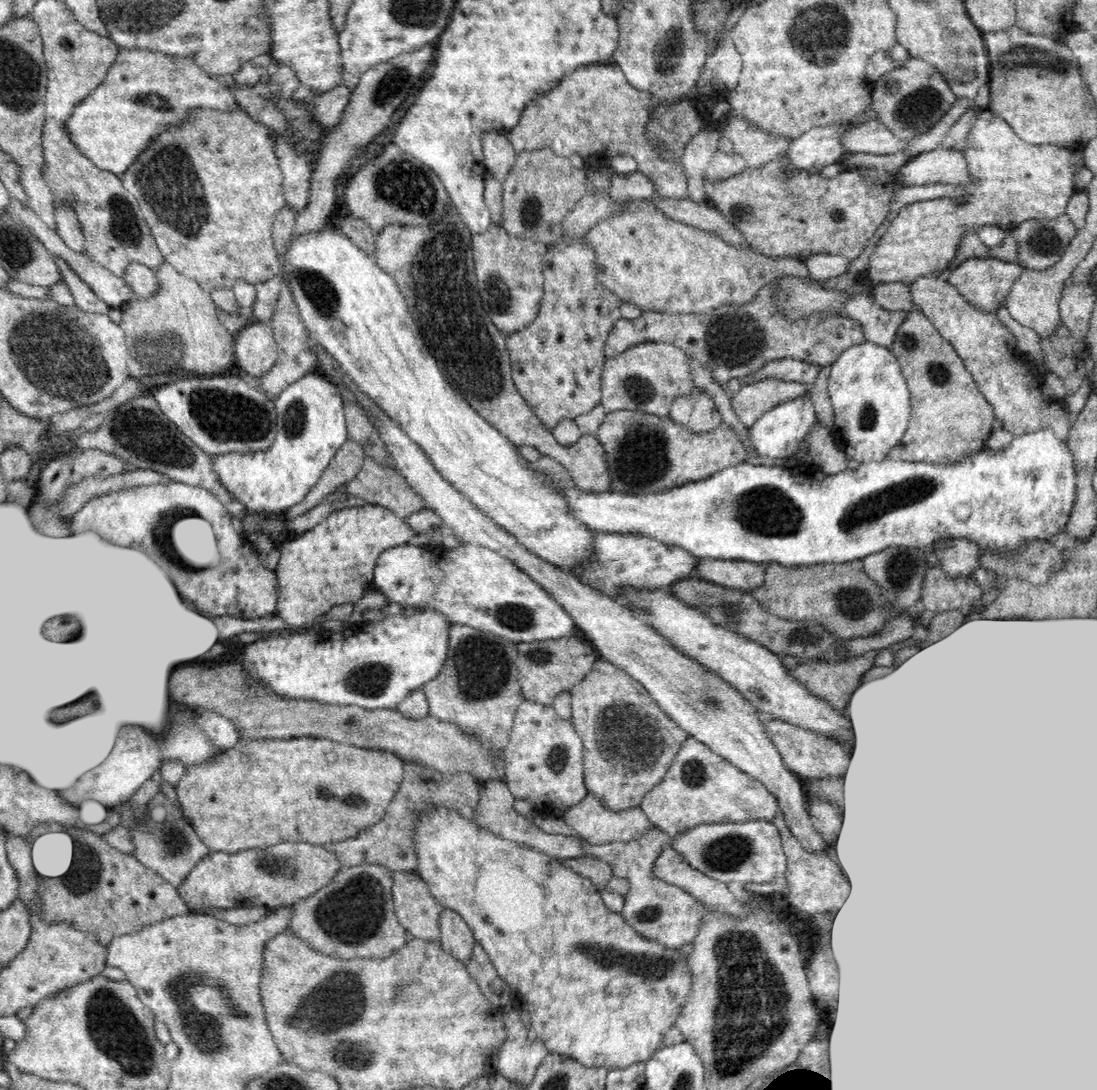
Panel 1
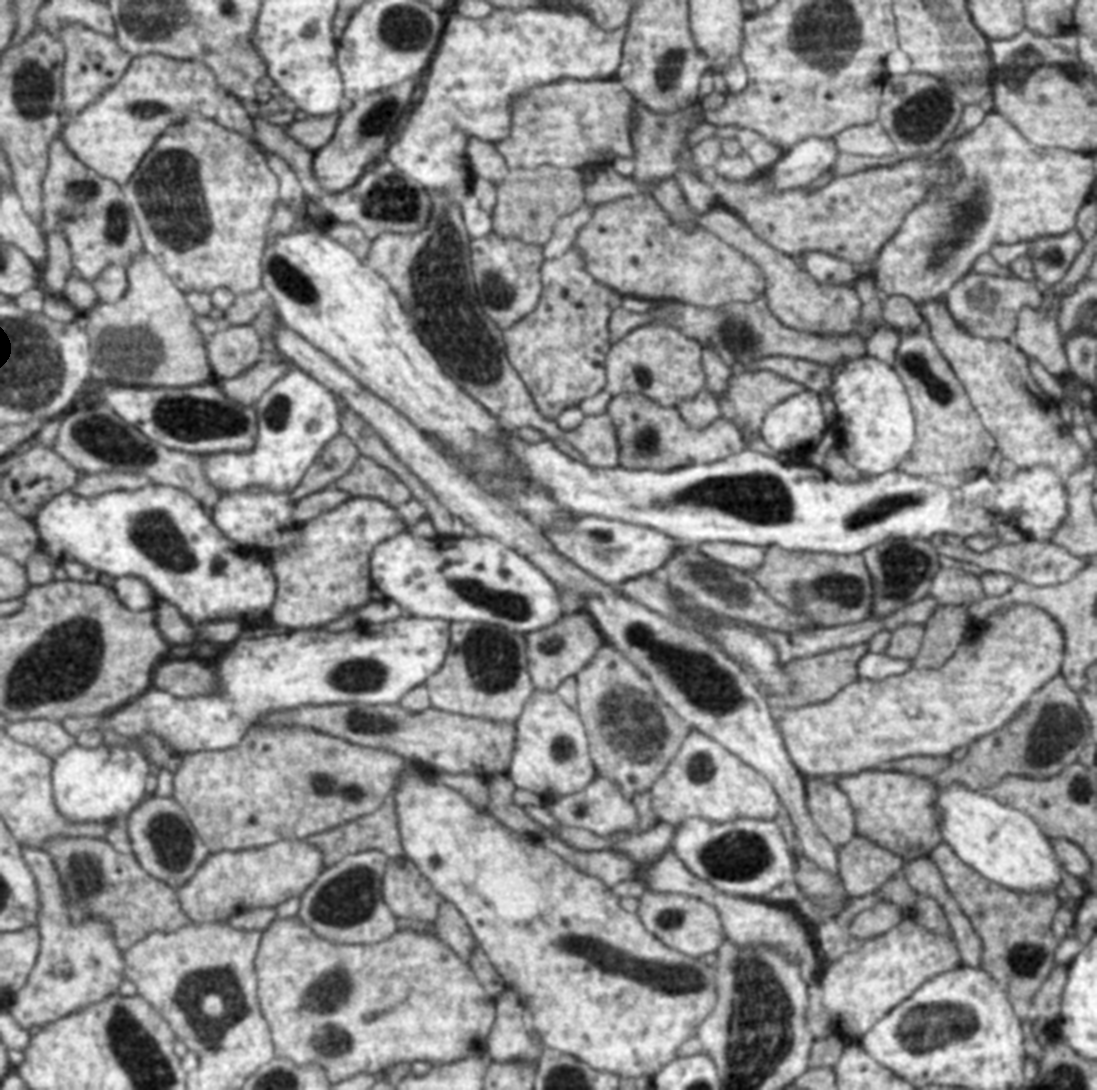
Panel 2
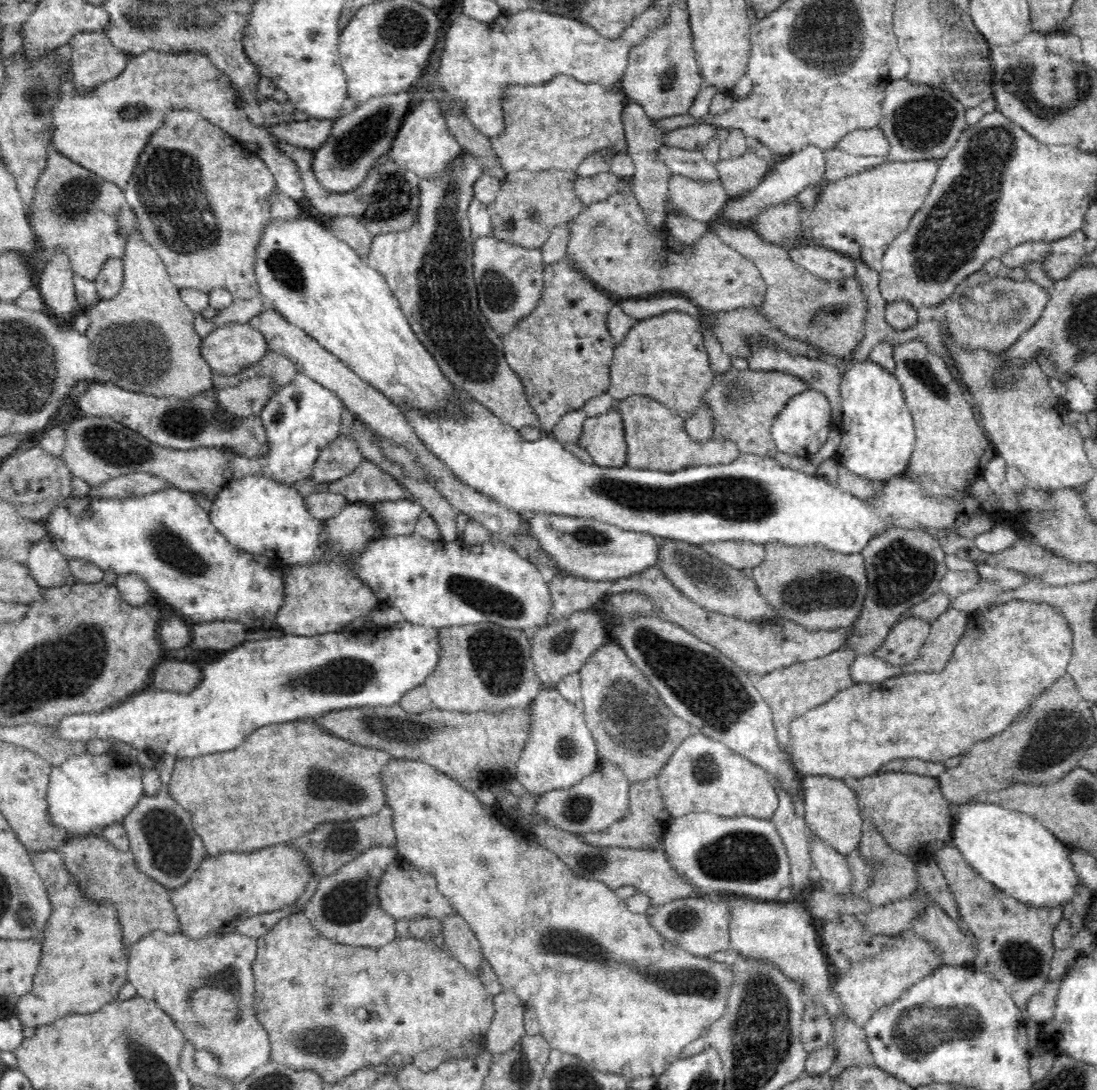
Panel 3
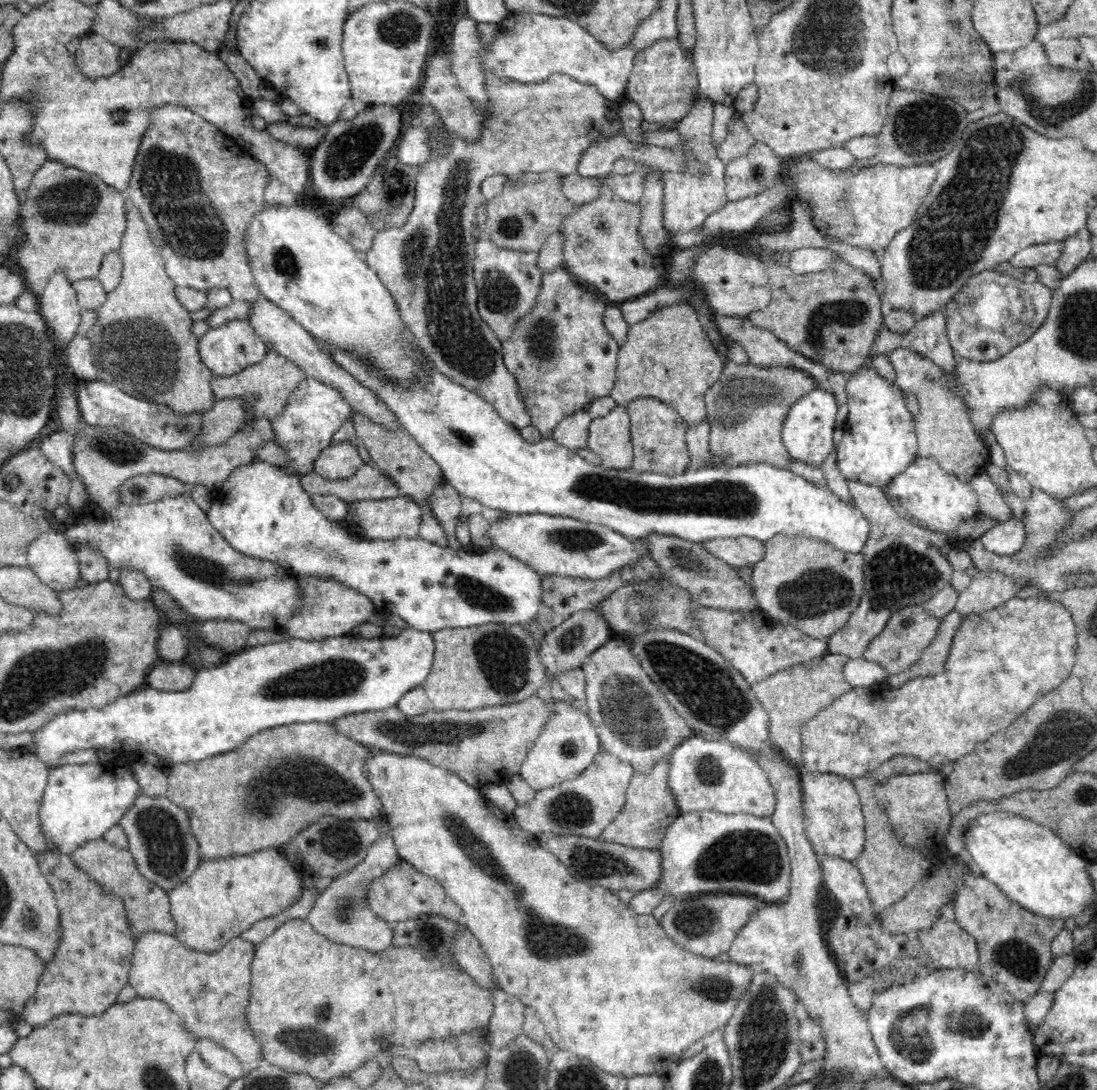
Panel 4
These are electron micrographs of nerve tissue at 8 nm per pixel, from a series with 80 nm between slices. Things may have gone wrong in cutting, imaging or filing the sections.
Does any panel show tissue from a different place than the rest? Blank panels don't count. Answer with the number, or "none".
none

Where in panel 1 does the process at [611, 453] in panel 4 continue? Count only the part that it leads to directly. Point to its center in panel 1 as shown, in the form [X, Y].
[436, 271]

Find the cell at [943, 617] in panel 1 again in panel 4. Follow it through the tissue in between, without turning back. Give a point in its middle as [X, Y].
[934, 658]

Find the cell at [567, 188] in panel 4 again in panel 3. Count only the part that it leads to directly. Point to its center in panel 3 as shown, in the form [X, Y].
[590, 190]

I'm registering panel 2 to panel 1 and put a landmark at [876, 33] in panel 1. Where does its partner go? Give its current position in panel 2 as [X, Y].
[880, 34]

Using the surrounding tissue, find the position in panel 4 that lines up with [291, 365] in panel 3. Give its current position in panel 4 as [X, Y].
[291, 365]

